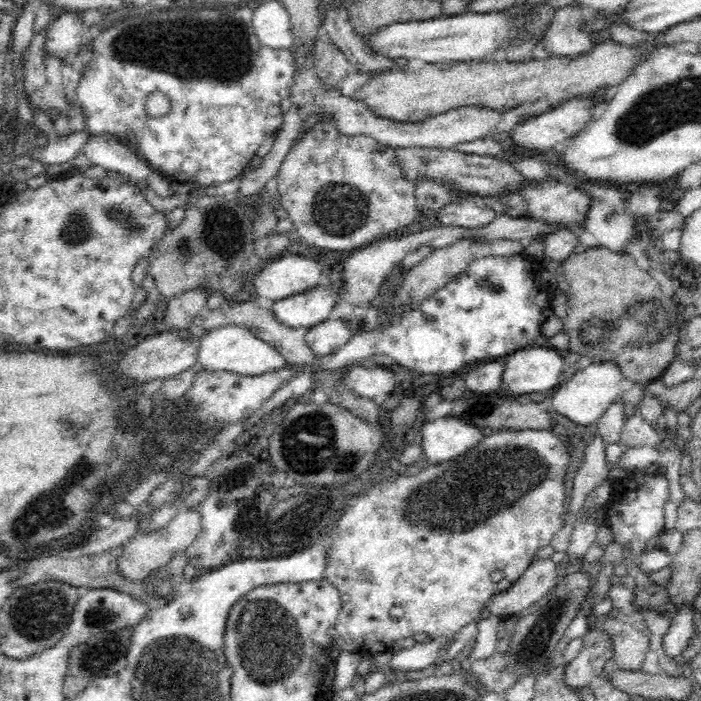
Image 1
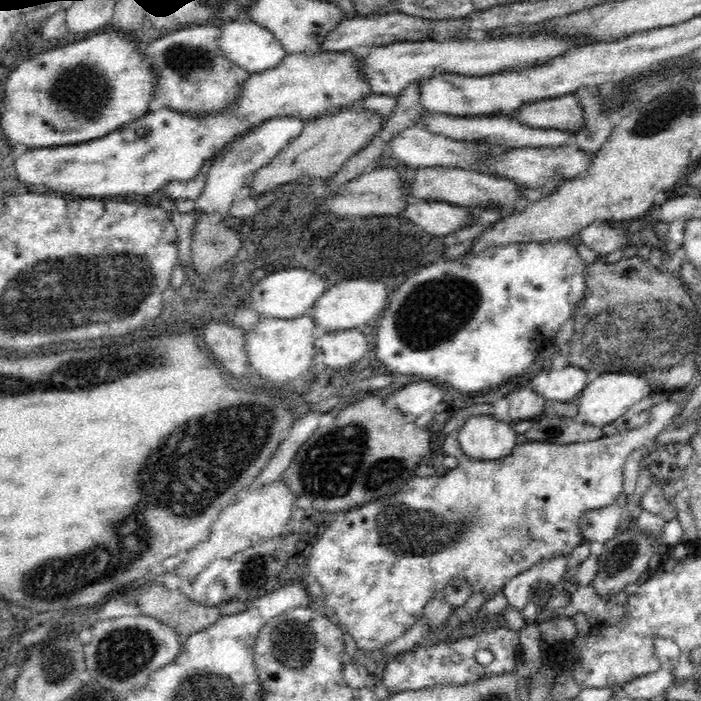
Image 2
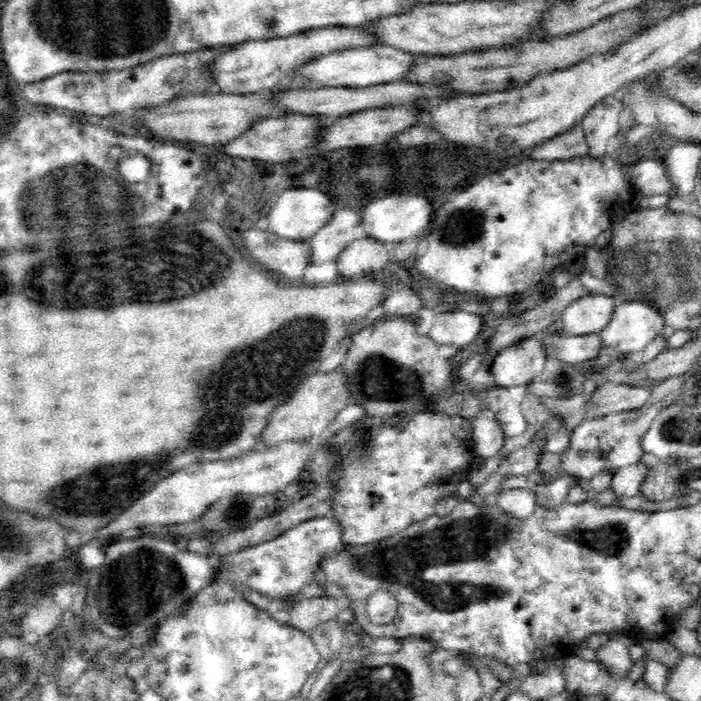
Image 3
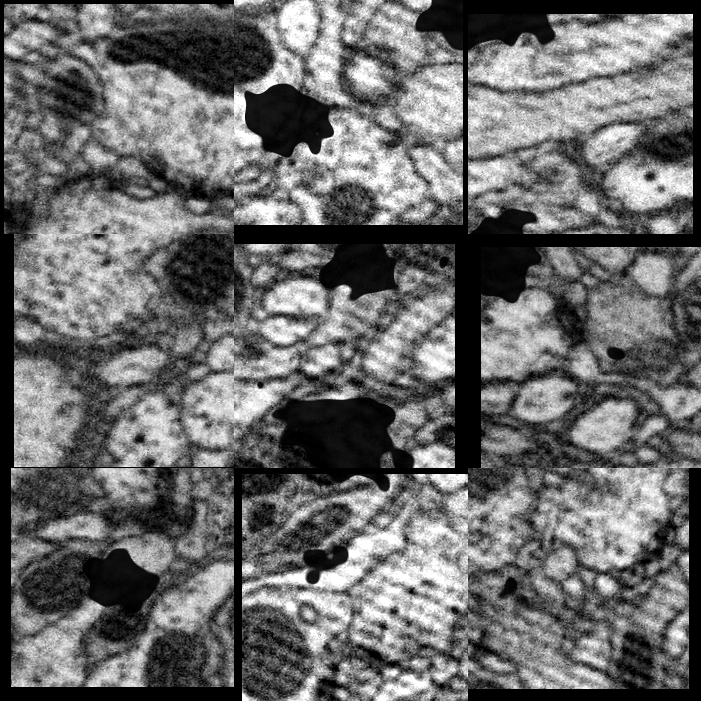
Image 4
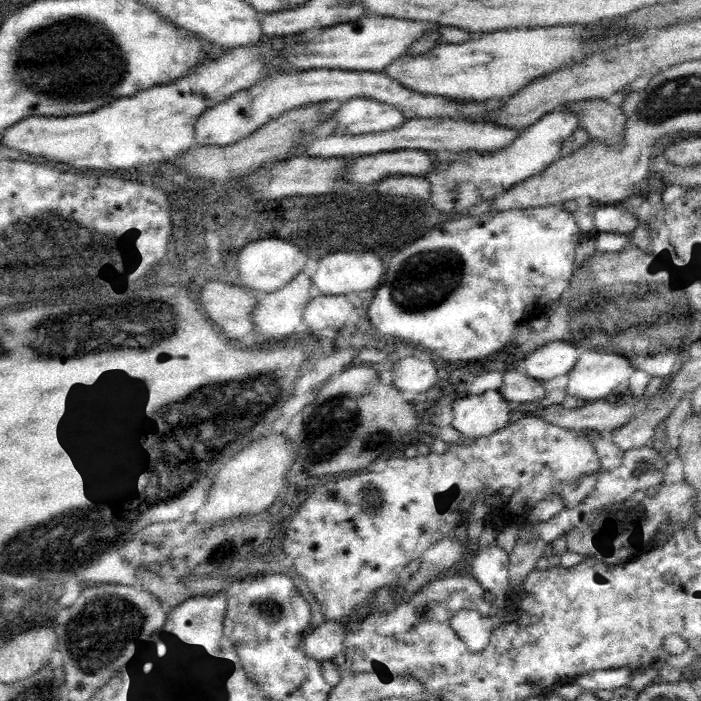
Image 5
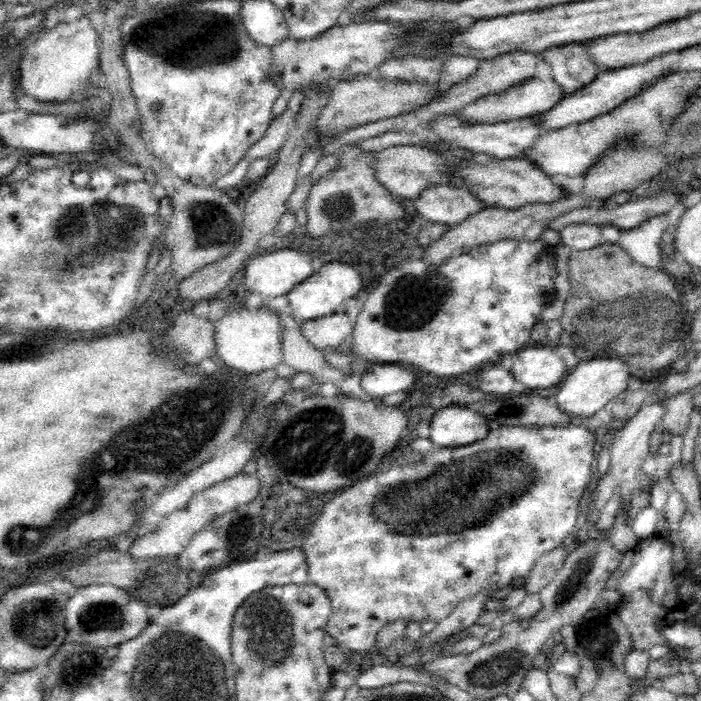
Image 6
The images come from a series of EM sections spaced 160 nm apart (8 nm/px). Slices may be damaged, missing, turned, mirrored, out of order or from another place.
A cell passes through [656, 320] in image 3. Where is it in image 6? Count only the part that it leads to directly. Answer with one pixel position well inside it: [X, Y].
[595, 384]

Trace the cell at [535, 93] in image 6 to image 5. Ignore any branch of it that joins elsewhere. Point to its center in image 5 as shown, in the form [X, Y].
[605, 123]

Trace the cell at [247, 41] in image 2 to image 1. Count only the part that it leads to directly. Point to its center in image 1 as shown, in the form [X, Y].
[272, 22]

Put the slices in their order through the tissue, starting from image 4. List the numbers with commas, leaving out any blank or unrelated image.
4, 1, 6, 2, 5, 3

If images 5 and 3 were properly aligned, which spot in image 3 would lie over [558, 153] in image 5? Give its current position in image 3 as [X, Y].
[592, 111]

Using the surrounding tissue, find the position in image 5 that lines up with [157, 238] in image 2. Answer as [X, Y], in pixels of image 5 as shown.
[145, 208]

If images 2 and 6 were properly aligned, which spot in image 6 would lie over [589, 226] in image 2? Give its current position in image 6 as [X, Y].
[577, 209]

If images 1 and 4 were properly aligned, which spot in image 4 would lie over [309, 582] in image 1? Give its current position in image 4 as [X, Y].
[315, 591]

